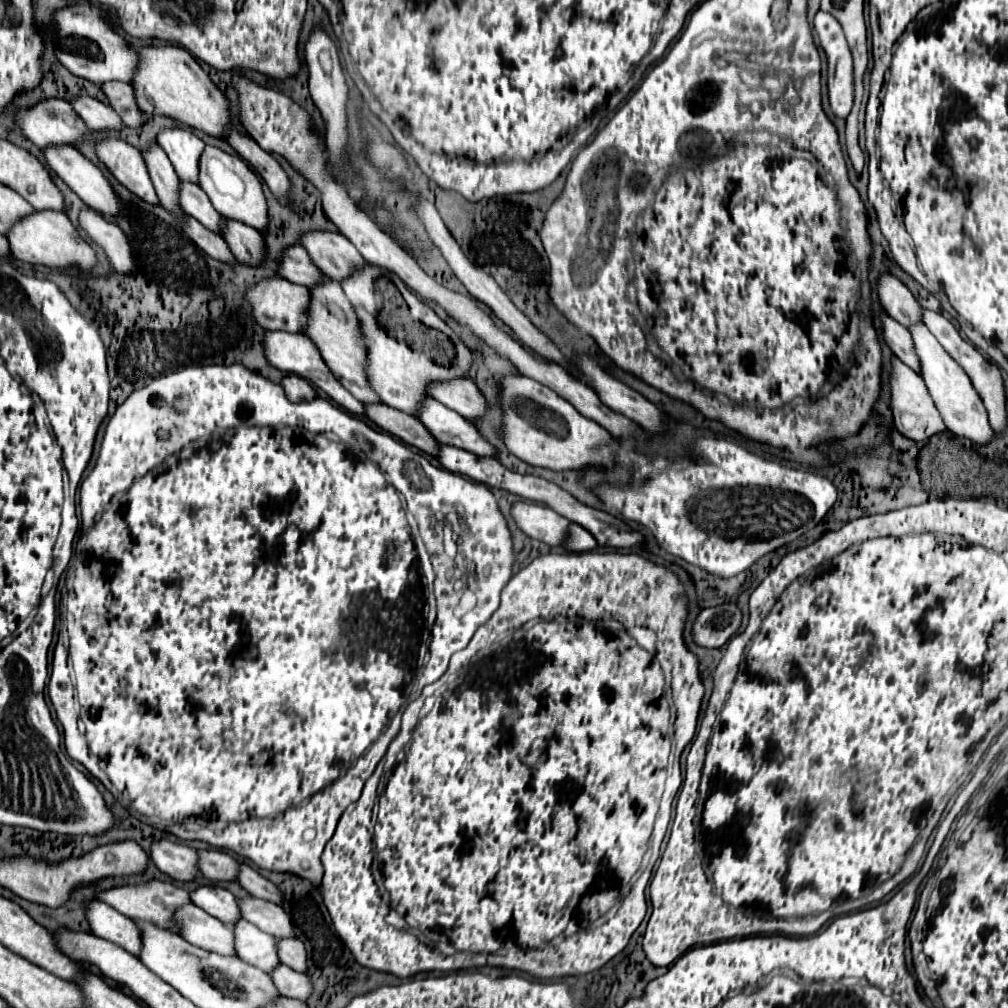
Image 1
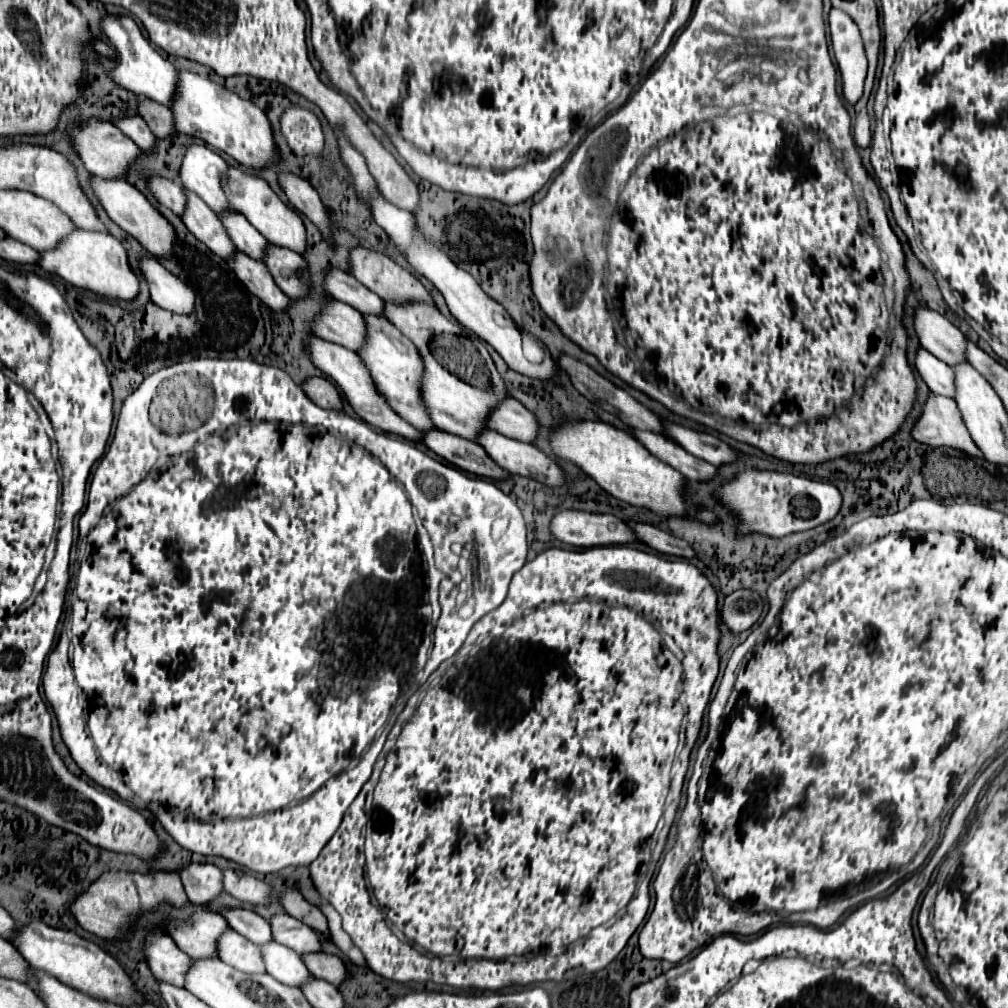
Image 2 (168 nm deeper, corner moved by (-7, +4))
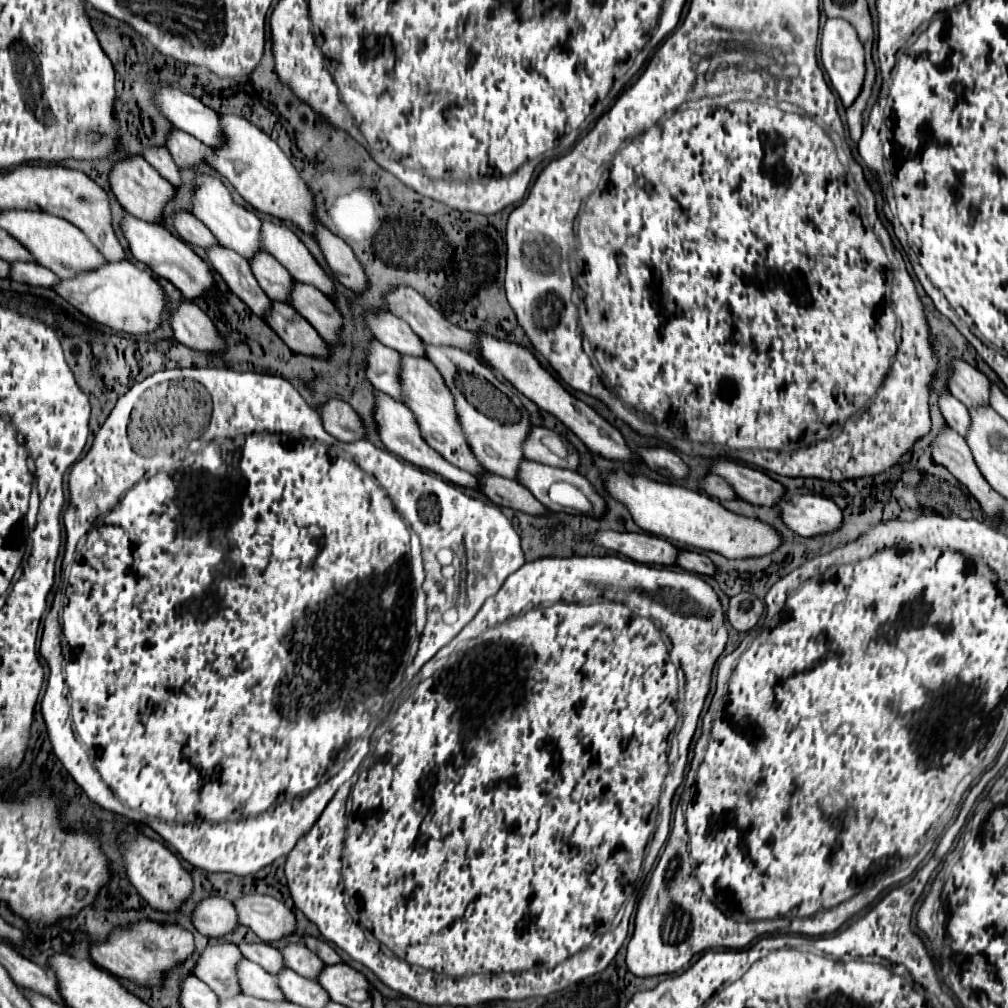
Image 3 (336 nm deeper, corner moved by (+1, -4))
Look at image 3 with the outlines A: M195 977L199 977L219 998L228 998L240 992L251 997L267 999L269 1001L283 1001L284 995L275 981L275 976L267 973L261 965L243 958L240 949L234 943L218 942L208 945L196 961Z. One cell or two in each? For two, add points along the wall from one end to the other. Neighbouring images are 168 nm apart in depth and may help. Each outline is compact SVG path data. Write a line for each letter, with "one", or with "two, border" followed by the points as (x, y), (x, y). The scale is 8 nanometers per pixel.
A: two, border (243, 958), (235, 964), (237, 985), (241, 991)

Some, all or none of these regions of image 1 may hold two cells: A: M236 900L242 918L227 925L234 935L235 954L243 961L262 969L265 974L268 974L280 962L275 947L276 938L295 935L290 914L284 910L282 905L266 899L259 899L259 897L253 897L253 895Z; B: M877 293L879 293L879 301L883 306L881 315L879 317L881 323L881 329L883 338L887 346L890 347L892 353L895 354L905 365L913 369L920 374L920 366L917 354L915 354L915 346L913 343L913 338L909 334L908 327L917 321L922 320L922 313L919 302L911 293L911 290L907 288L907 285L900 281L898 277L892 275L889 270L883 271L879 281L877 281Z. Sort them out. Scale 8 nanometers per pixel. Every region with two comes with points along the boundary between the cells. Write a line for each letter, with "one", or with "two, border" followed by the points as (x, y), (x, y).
A: two, border (242, 918), (259, 928), (275, 938)
B: two, border (884, 309), (890, 316), (907, 328)

